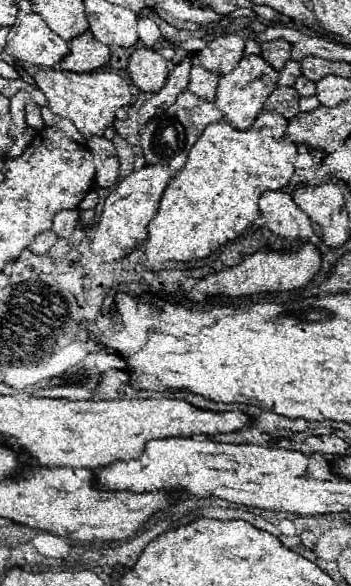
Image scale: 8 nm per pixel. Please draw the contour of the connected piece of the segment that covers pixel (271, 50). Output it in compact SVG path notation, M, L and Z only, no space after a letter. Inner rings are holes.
M270 40L270 42L262 42L262 56L264 60L274 66L276 70L282 70L286 60L290 58L290 50L292 44L288 40Z

